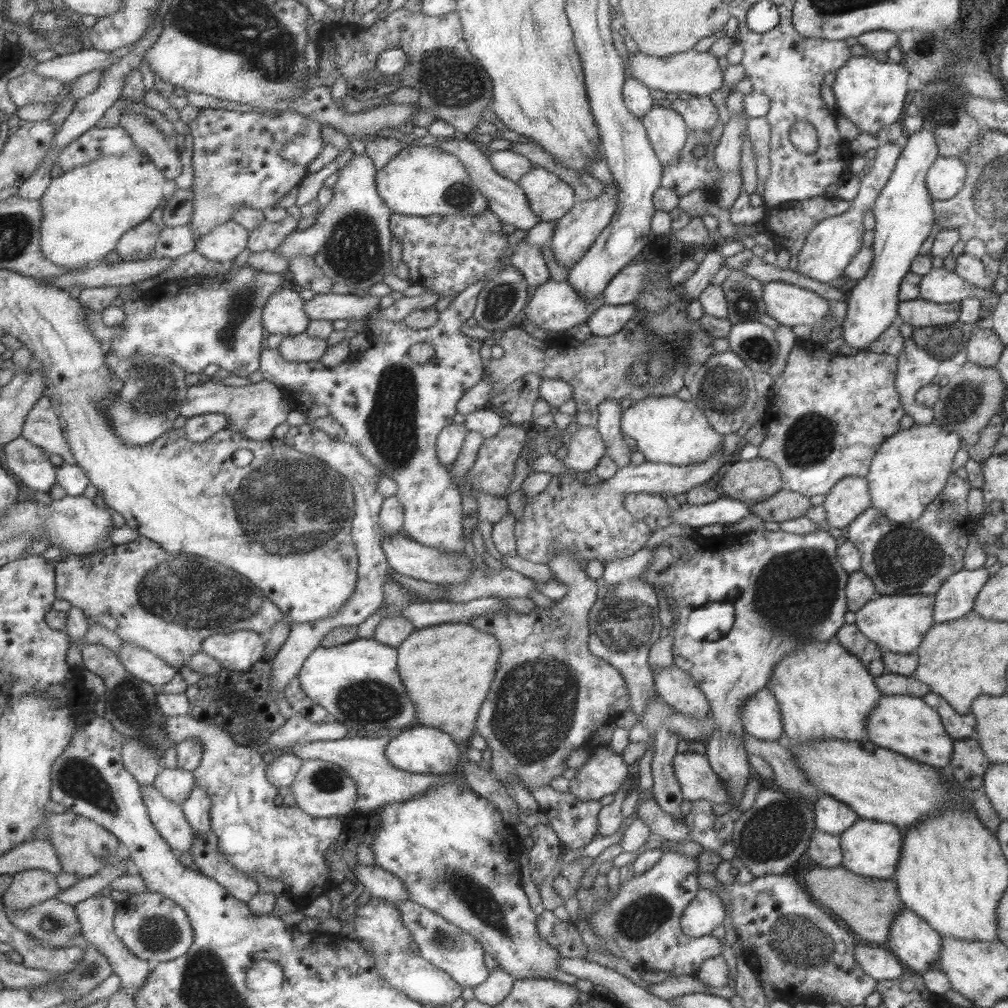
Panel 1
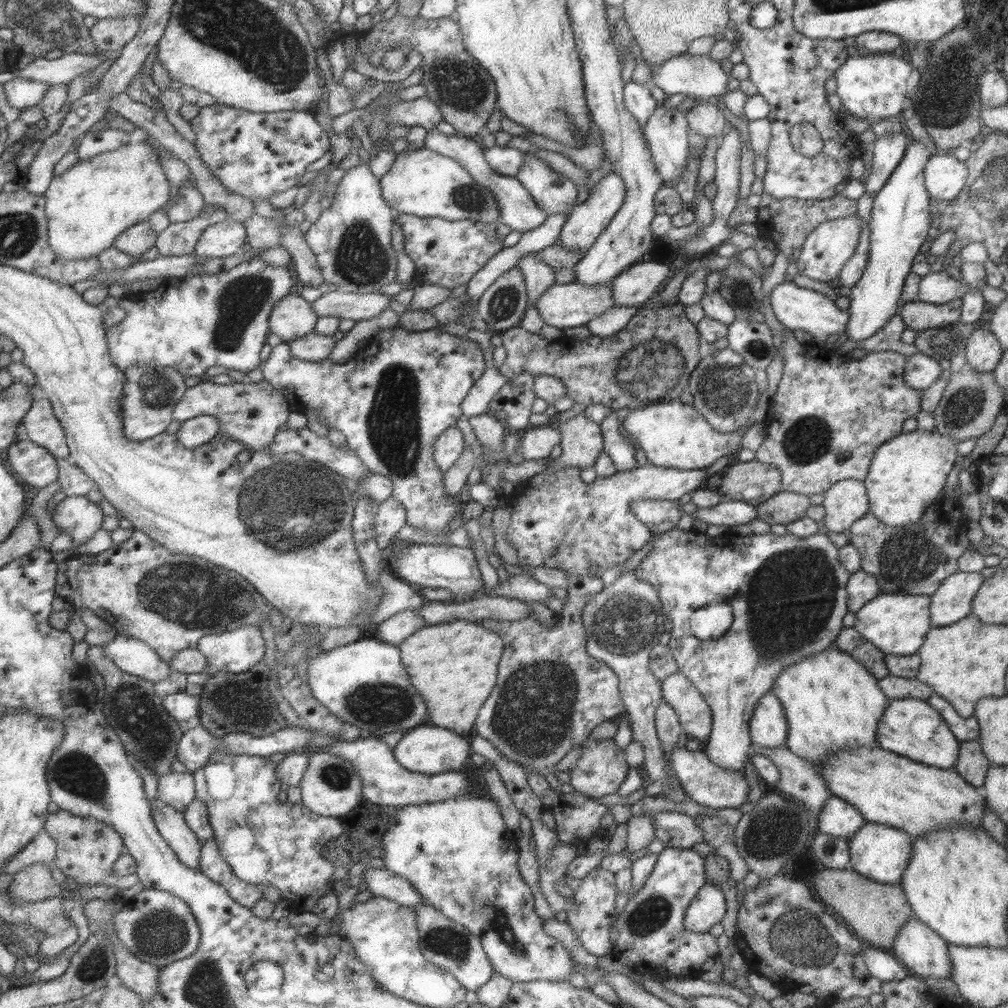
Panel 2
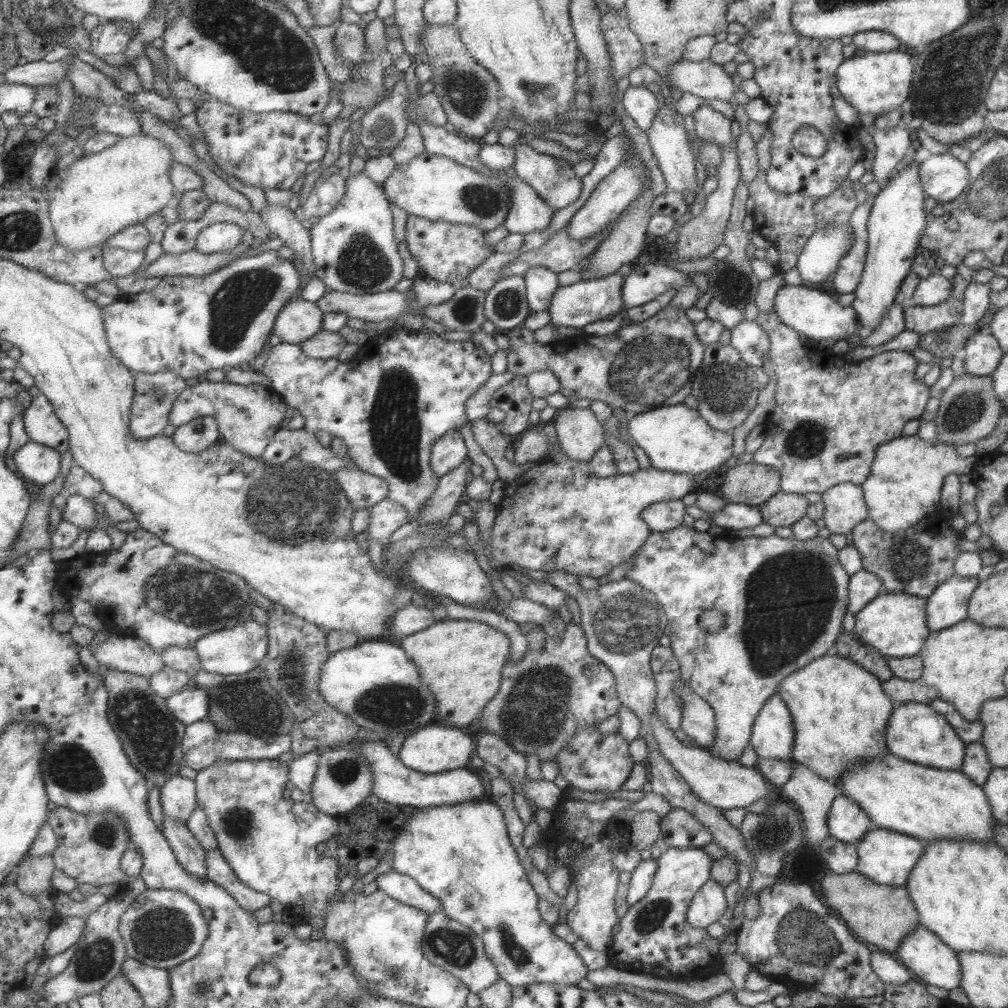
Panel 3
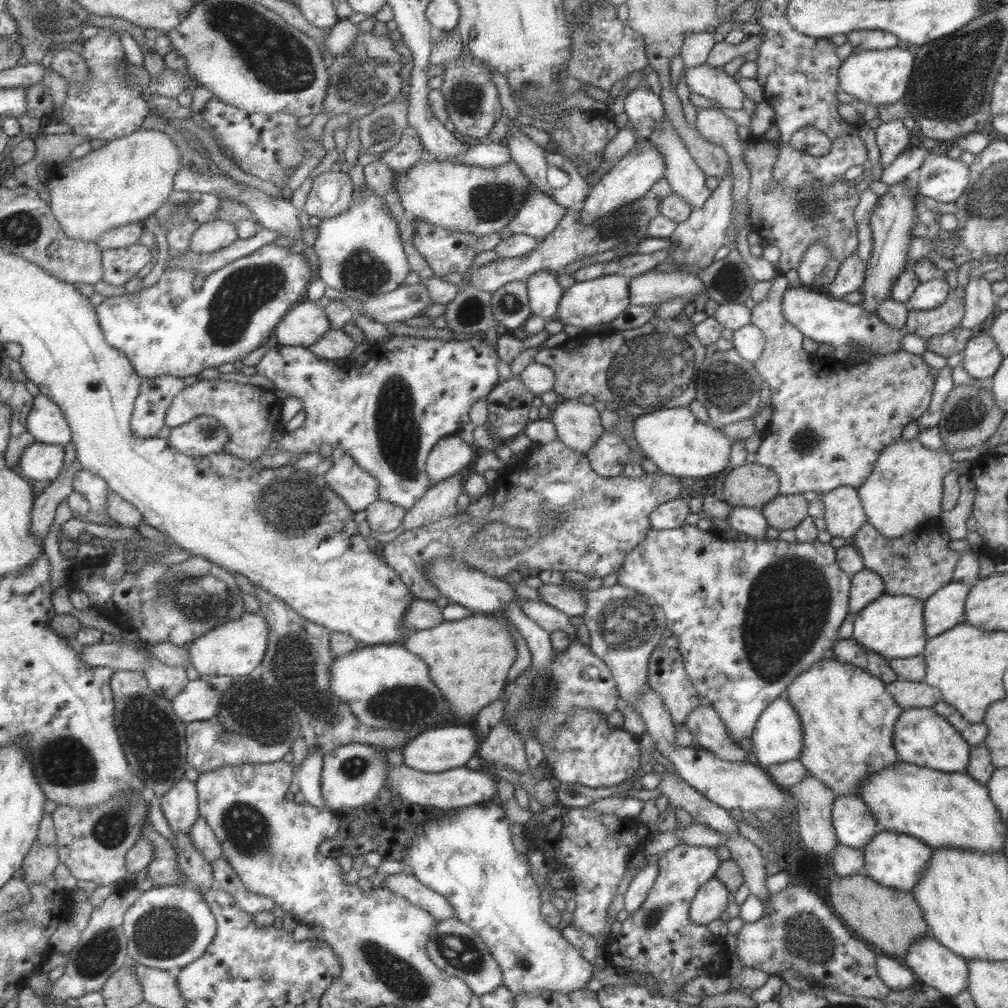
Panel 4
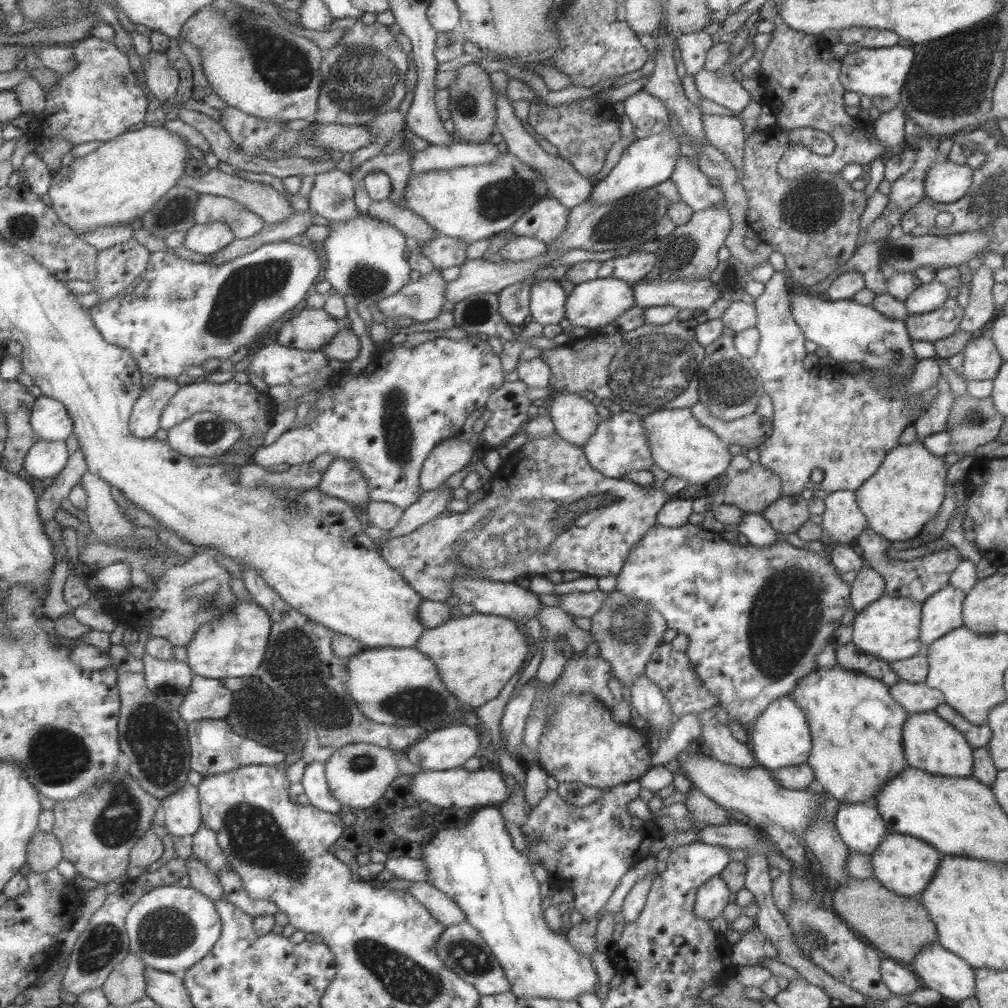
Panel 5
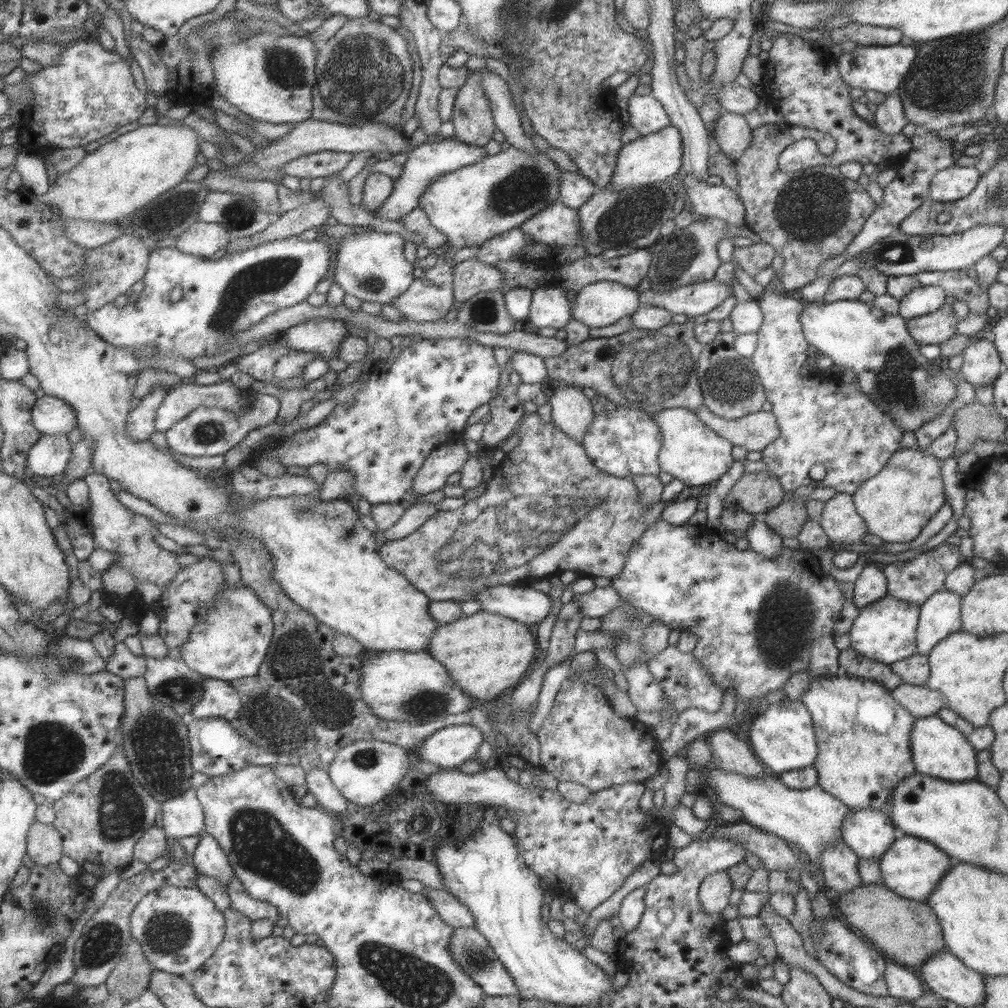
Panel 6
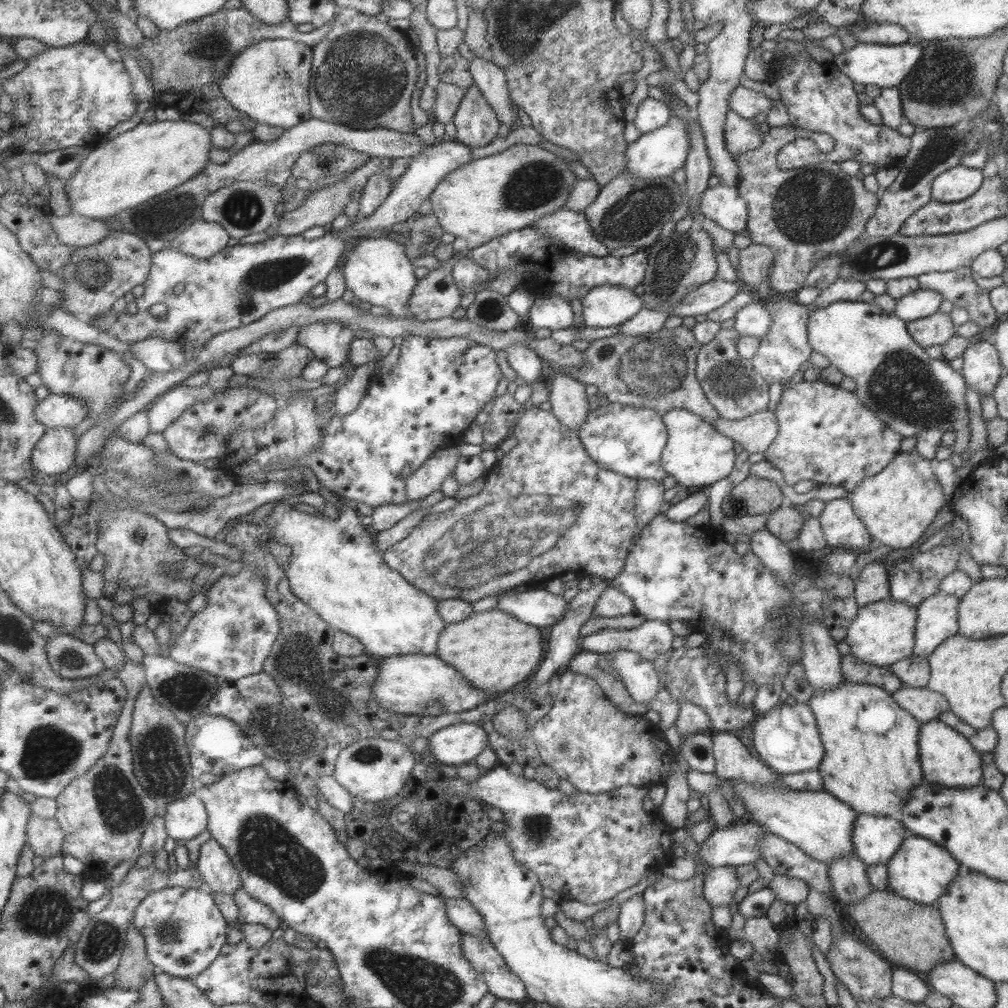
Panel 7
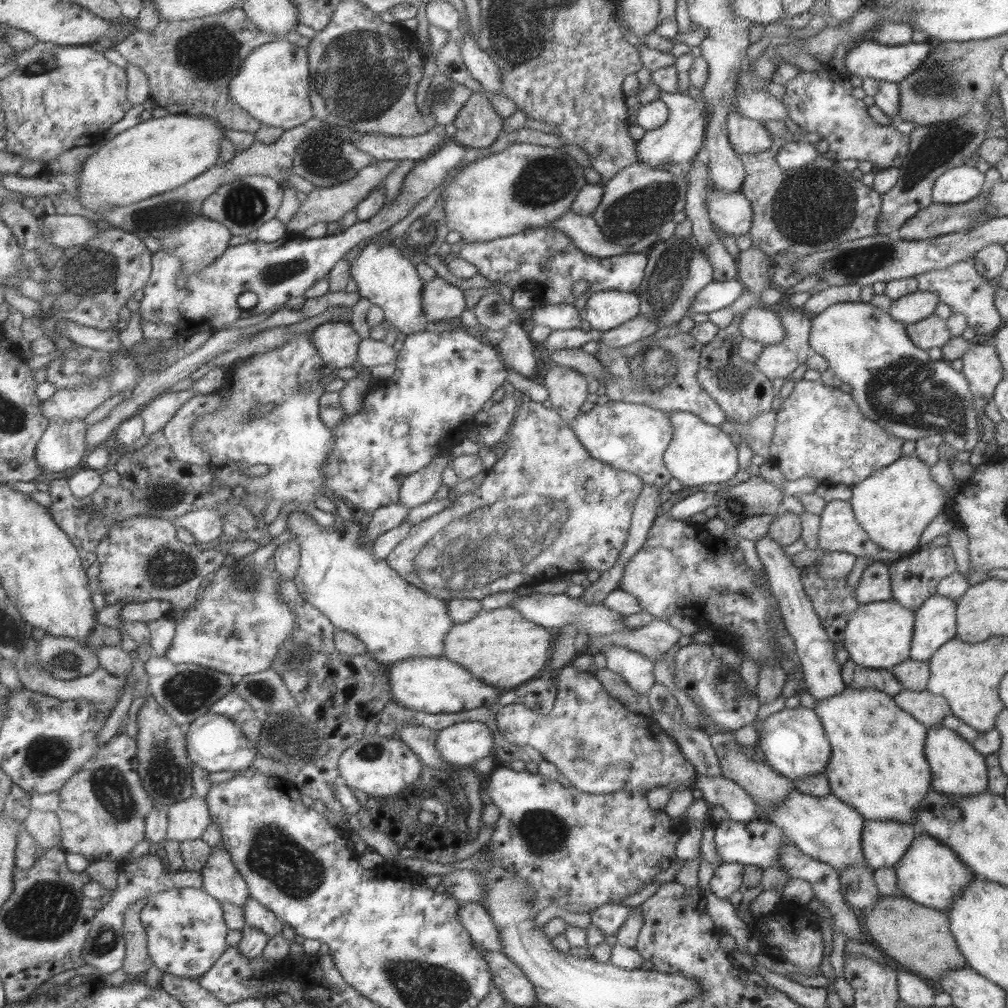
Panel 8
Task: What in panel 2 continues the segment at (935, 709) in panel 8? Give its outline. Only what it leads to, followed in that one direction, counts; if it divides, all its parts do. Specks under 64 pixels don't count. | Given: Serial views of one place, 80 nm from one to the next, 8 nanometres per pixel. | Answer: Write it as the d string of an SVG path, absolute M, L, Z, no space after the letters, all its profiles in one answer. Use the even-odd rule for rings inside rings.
M888 674L877 679L881 692L889 699L914 698L926 700L933 694L933 689L915 679L903 678Z

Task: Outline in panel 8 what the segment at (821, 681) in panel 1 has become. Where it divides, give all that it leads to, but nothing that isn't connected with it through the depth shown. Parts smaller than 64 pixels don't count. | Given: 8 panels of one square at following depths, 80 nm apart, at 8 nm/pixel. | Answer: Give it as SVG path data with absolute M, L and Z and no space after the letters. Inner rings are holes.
M846 686L837 694L815 700L812 709L829 741L830 755L822 772L831 795L855 809L864 819L913 824L914 810L925 798L927 789L931 789L931 771L923 754L926 726L901 710L888 694L871 687Z

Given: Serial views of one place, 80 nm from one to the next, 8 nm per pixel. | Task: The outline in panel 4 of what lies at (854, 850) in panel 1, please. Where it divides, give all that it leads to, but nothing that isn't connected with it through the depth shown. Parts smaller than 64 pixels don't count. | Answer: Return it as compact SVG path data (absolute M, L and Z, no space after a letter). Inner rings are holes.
M889 831L876 832L861 849L864 856L863 874L881 886L906 891L910 891L917 882L933 850L932 847L921 842L921 839Z

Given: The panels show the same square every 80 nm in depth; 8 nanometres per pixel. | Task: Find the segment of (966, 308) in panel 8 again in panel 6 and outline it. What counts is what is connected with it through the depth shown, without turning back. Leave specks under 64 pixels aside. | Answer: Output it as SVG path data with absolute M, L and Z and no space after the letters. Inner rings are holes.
M966 269L963 270L947 270L947 271L925 271L915 274L921 286L938 286L944 290L945 295L951 295L956 299L965 301L968 310L982 315L991 313L991 307L988 303L988 289L976 284Z

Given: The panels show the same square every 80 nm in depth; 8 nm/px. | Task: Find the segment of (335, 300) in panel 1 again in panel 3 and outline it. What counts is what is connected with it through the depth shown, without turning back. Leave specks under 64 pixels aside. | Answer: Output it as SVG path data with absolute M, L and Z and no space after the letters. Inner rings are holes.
M409 289L404 292L388 291L376 292L375 294L360 294L359 296L349 293L342 293L339 291L330 291L329 293L323 293L323 296L316 302L316 304L325 312L344 312L348 318L357 318L365 321L365 323L381 322L383 320L397 320L398 316L401 316L404 312L405 307L412 309L415 308L414 297L411 302L405 301L406 294L414 296L413 289Z

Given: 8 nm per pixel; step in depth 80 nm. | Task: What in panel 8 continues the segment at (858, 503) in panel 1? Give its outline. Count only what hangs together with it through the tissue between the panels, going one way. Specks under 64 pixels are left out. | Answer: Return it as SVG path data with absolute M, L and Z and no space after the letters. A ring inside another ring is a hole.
M831 500L825 503L820 514L820 530L817 534L817 547L815 548L819 548L823 553L831 551L847 552L847 554L853 554L855 557L867 557L872 562L887 560L892 563L903 556L902 553L880 549L867 538L862 526L855 520L852 506L848 500Z

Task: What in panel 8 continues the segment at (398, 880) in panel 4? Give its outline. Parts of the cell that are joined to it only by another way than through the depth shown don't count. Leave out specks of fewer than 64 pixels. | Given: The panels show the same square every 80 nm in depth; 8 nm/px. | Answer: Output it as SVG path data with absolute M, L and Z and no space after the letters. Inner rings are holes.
M459 903L457 920L464 926L472 942L488 951L499 951L498 934L488 912L479 903Z

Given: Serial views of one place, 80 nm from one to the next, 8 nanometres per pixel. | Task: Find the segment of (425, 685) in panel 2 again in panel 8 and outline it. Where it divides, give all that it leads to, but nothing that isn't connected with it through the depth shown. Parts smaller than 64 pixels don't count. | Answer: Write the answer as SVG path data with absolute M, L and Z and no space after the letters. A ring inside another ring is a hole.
M510 608L479 610L471 620L455 623L443 637L443 657L463 667L471 677L499 691L537 678L549 662L553 631L525 620Z

